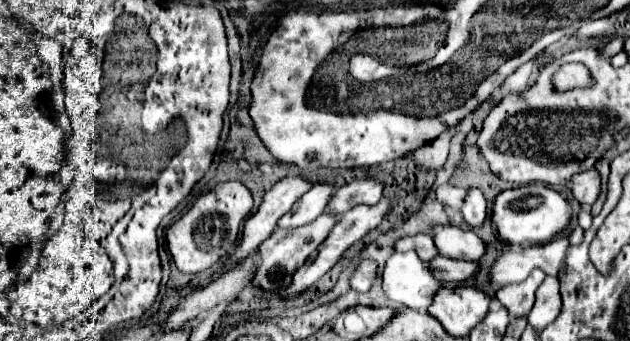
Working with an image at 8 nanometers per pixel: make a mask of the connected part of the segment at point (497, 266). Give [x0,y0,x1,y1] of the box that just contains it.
[492,237,570,289]

